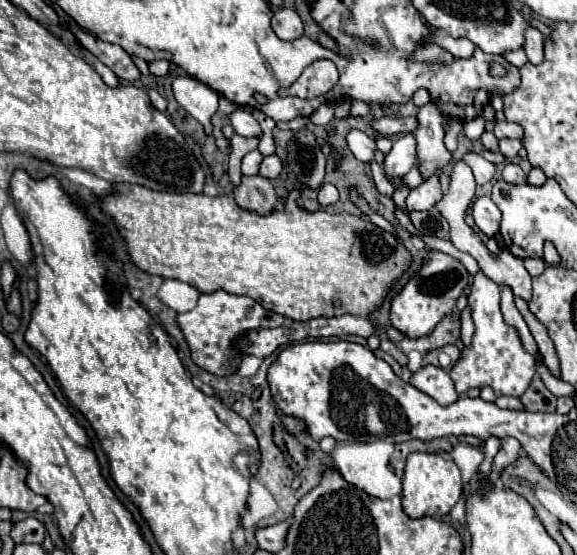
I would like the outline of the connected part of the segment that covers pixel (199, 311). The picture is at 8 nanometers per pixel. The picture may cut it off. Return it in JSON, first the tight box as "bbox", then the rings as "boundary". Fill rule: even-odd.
{"bbox":[178,290,284,376],"boundary":[[[218,290],[212,294],[202,294],[198,298],[198,304],[190,312],[178,314],[178,326],[188,342],[192,362],[196,366],[208,370],[210,374],[226,376],[226,374],[234,374],[238,364],[242,362],[242,356],[236,354],[236,350],[232,346],[232,340],[254,328],[284,326],[284,316],[262,308],[256,300],[252,300],[248,296],[236,296],[236,294]]]}

